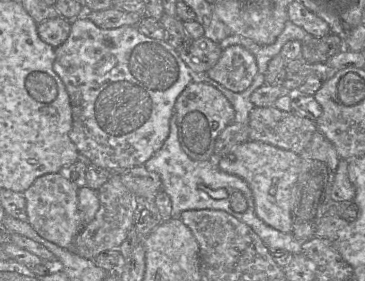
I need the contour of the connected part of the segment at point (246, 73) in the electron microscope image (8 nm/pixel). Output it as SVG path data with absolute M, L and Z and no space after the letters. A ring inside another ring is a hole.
M234 44L222 50L218 62L206 74L225 88L240 93L251 86L258 74L258 66L249 50Z

